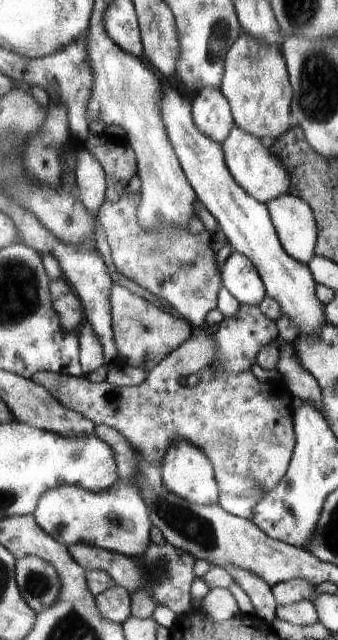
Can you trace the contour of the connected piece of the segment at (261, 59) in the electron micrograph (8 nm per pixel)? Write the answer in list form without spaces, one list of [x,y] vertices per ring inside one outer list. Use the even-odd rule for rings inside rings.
[[[241,32],[239,40],[228,50],[220,84],[220,91],[231,103],[237,127],[257,138],[273,138],[275,141],[292,128],[289,126],[292,84],[289,84],[287,69],[279,47],[266,47],[262,41]]]

